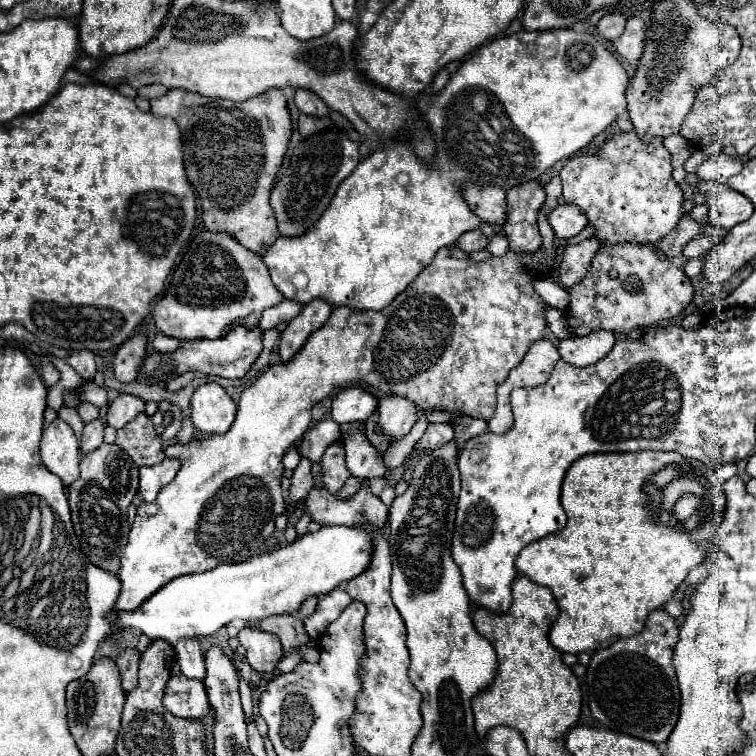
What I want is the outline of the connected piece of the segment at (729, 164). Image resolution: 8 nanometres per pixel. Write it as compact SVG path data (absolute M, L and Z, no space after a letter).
M713 154L701 162L697 168L697 178L699 180L723 180L731 178L733 174L741 172L743 162L737 156L727 156L727 154Z

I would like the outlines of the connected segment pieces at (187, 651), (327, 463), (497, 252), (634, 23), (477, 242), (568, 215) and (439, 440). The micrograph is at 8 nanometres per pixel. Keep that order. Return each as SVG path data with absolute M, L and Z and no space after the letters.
M181 640L175 646L177 664L181 666L181 674L187 678L205 678L205 664L203 664L203 650L199 640Z
M335 442L333 446L329 446L325 450L321 466L323 466L325 488L331 492L339 492L343 488L345 480L349 478L349 470L345 466L345 452L343 452L341 442Z
M497 234L491 242L489 242L489 252L493 254L493 256L505 256L507 252L509 252L509 242L507 242L507 238L503 236L503 234Z
M629 18L625 32L613 40L615 52L621 54L627 62L637 64L643 54L643 40L645 40L645 22L641 18Z
M471 230L471 232L461 234L461 238L457 240L457 246L459 246L463 252L471 254L471 252L483 250L483 248L487 246L487 238L483 236L481 230Z
M563 204L563 206L557 206L555 210L551 210L547 214L547 222L551 224L555 236L561 240L579 234L587 226L585 214L573 204Z
M429 424L423 438L417 442L415 448L433 450L433 448L443 446L451 438L453 438L453 428L449 424Z

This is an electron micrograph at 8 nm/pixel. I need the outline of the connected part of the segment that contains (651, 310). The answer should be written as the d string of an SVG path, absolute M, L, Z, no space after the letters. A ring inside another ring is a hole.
M685 214L675 230L657 246L633 246L625 242L625 246L601 248L593 256L585 278L569 290L571 304L565 310L565 318L571 334L587 336L595 330L631 332L679 316L693 298L691 280L683 272L689 260L683 256L683 246L701 232L703 226ZM611 270L617 270L617 278L609 276Z

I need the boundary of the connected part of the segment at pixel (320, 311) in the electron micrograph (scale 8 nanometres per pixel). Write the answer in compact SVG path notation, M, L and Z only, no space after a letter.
M315 298L303 306L301 314L297 318L293 318L281 334L279 354L281 354L283 362L291 360L301 350L301 346L305 344L309 334L327 322L331 310L333 310L333 306L329 302L325 302L323 298Z

